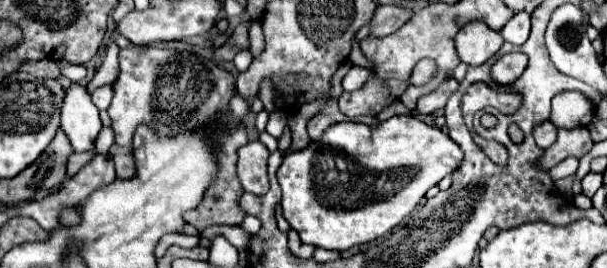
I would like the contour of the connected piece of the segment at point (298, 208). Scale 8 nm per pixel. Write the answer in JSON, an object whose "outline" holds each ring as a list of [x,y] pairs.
{"outline":[[[395,115],[375,127],[353,121],[335,123],[319,141],[311,141],[305,149],[283,157],[283,165],[277,171],[283,189],[283,215],[299,233],[301,241],[315,247],[343,251],[371,243],[397,227],[419,205],[427,189],[439,185],[439,181],[451,175],[461,161],[463,151],[447,133],[413,115]]]}

